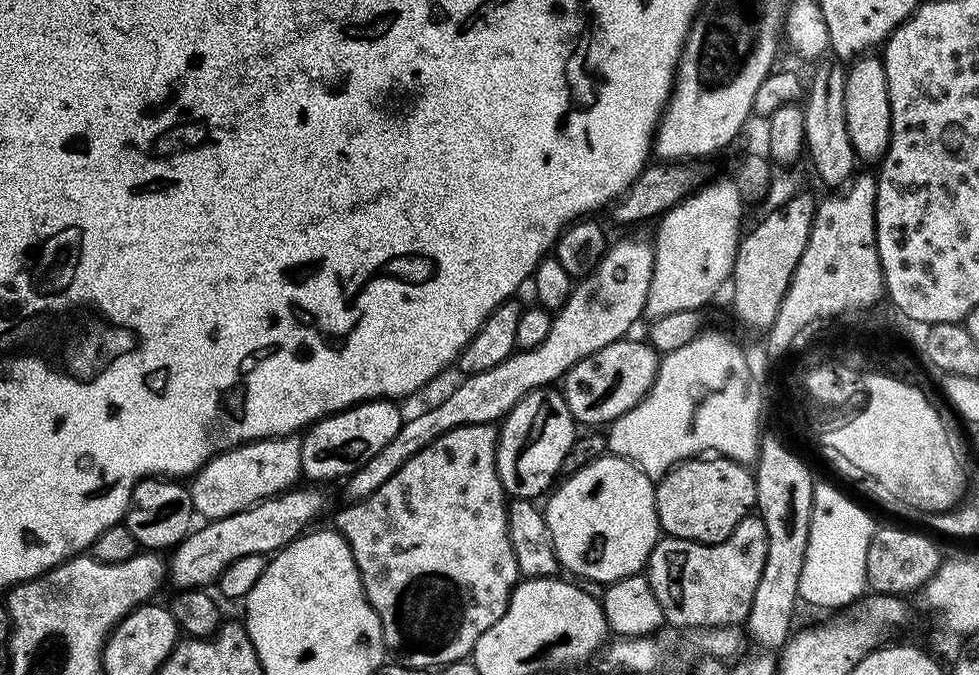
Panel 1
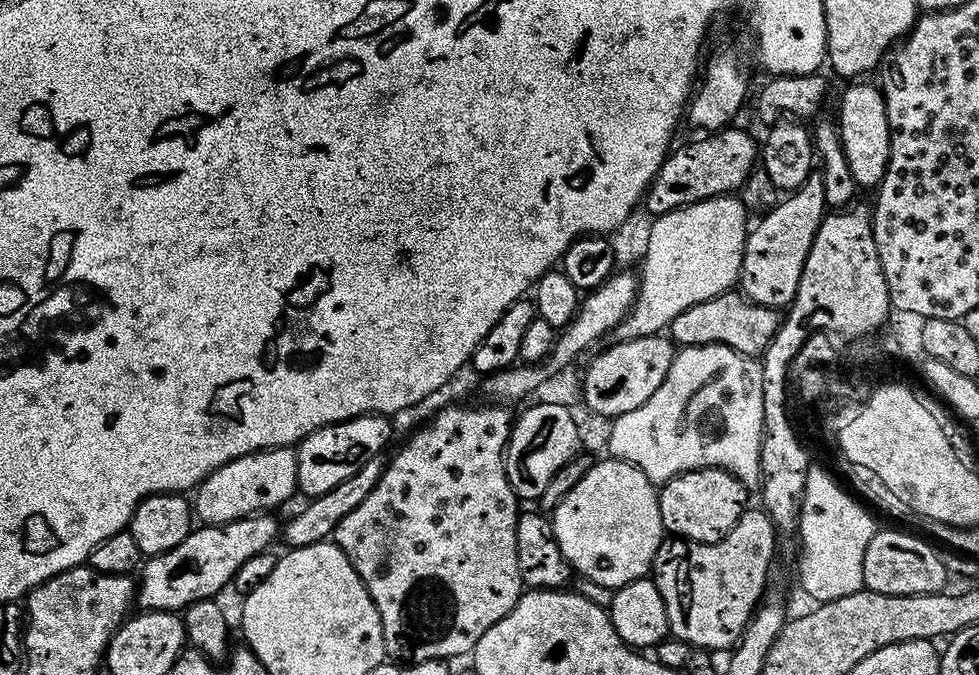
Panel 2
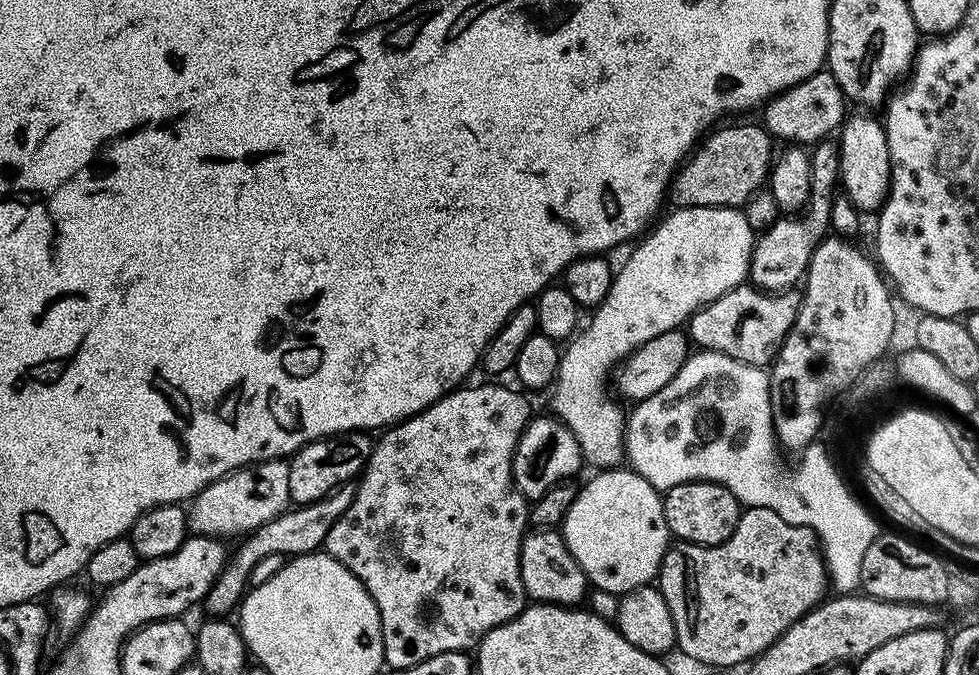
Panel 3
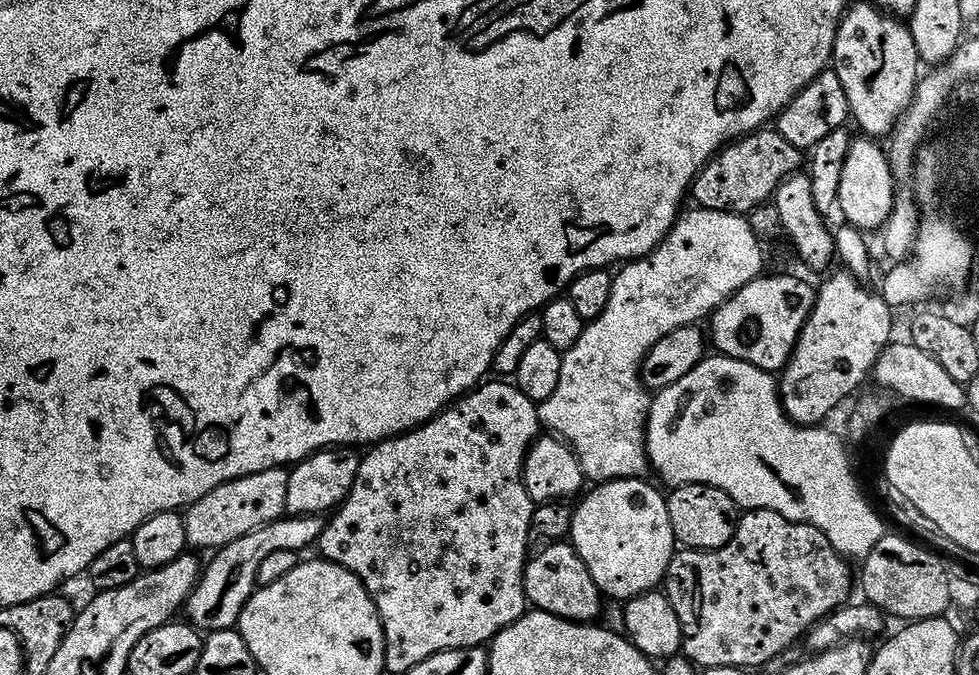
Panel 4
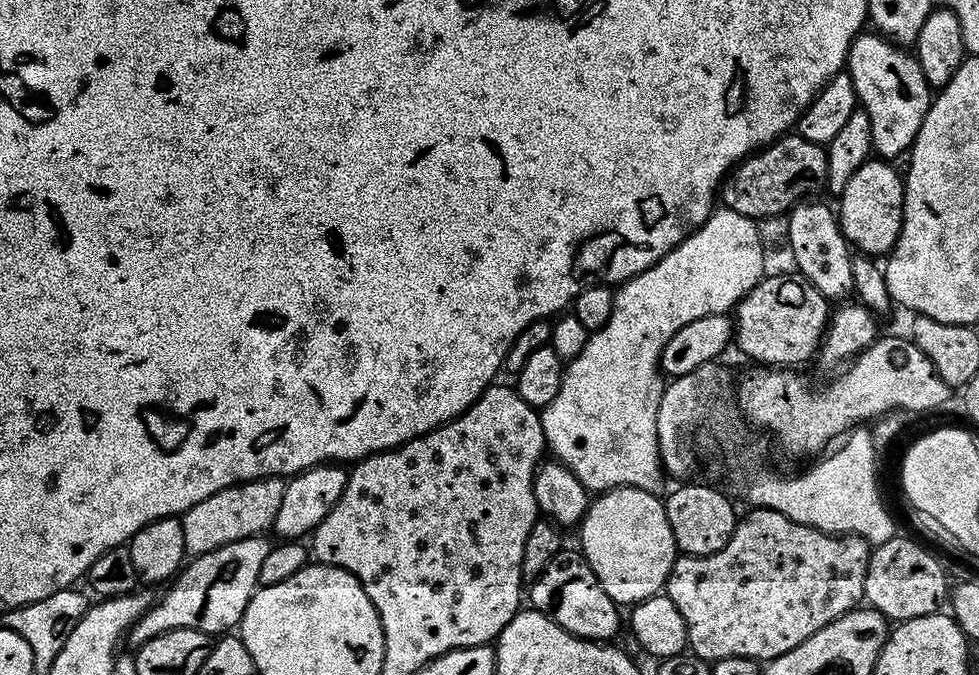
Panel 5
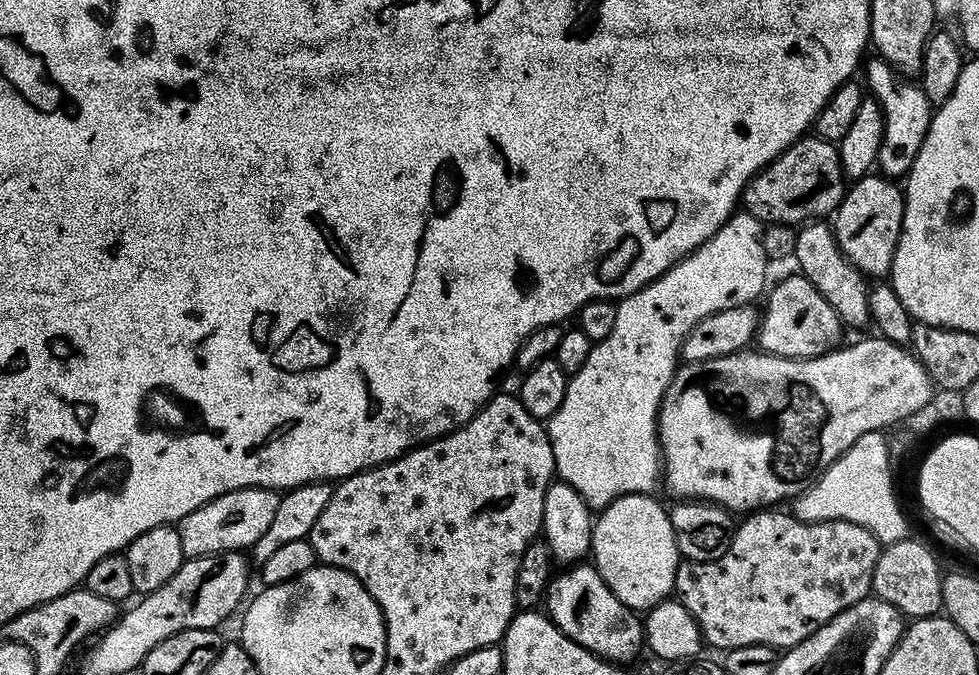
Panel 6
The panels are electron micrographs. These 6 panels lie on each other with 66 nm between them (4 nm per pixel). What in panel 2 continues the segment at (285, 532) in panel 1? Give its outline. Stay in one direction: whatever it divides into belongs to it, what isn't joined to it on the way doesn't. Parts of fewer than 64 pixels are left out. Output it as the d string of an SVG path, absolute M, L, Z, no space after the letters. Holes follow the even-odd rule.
M257 514L225 524L196 526L189 536L174 546L174 550L166 550L161 556L147 557L139 569L138 587L134 592L139 607L150 612L179 613L194 602L219 597L219 592L233 583L242 562L265 551L275 536L277 539L278 524L276 528L276 520L272 516L275 515Z

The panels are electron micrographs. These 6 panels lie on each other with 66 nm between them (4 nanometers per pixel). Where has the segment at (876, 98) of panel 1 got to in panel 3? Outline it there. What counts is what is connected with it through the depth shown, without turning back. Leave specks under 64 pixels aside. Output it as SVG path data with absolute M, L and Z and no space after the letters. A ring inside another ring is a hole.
M860 110L857 116L849 115L845 119L838 132L838 151L840 153L840 179L842 190L854 202L854 206L860 209L861 213L875 213L888 197L888 184L892 181L890 174L890 150L888 149L888 139L884 133L883 123L872 116L867 116L867 111Z

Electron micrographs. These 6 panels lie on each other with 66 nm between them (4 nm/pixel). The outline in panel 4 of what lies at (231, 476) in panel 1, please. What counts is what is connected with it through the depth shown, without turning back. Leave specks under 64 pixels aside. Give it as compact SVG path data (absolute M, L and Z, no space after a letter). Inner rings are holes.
M271 468L227 480L222 482L222 486L214 486L214 490L202 494L202 498L183 509L187 547L215 550L234 542L234 538L242 538L242 534L250 534L250 530L258 526L279 520L285 515L287 481L288 474L284 468Z

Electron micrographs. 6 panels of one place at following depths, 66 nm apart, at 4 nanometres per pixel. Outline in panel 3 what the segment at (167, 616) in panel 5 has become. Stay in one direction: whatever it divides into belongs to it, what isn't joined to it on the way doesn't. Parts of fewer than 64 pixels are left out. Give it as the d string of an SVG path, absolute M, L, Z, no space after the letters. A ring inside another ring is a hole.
M349 482L334 489L330 494L326 494L318 502L289 507L280 516L275 516L270 522L257 528L255 532L245 535L237 543L241 544L229 555L222 574L216 579L214 586L202 601L203 607L208 607L207 615L212 618L227 617L228 611L232 607L233 611L241 603L249 587L250 570L254 570L254 566L262 562L262 558L268 557L269 554L282 554L286 558L295 558L321 551L326 542L326 534L330 534L334 522L338 522L338 518L346 514L350 502L354 502L355 494L356 484Z

